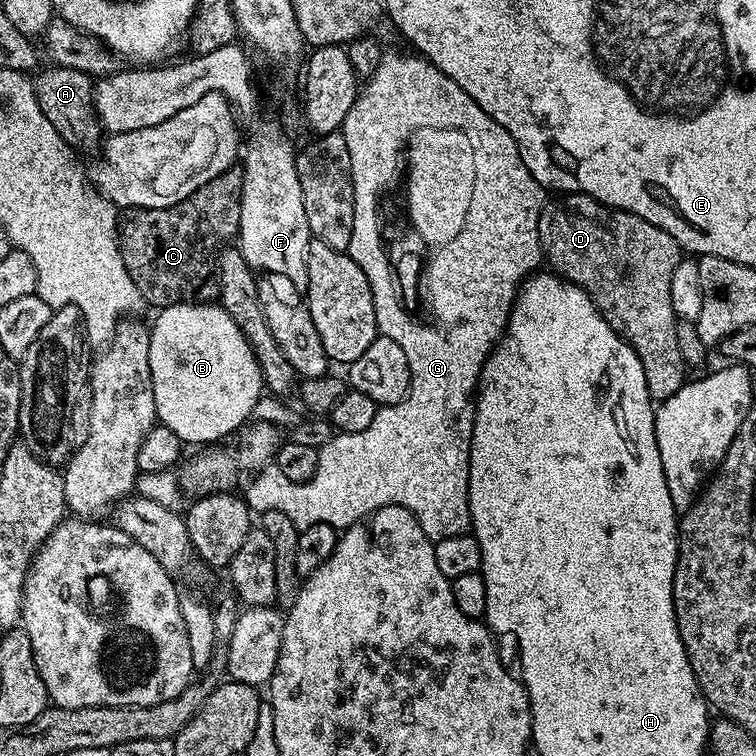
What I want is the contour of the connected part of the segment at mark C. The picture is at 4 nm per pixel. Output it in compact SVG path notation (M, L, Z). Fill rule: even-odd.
M239 167L227 168L221 176L206 182L182 202L165 208L130 208L119 217L118 243L122 262L134 278L141 297L153 304L153 309L169 308L175 304L206 304L220 295L220 283L216 281L216 253L229 243L240 230L242 210L243 171Z

